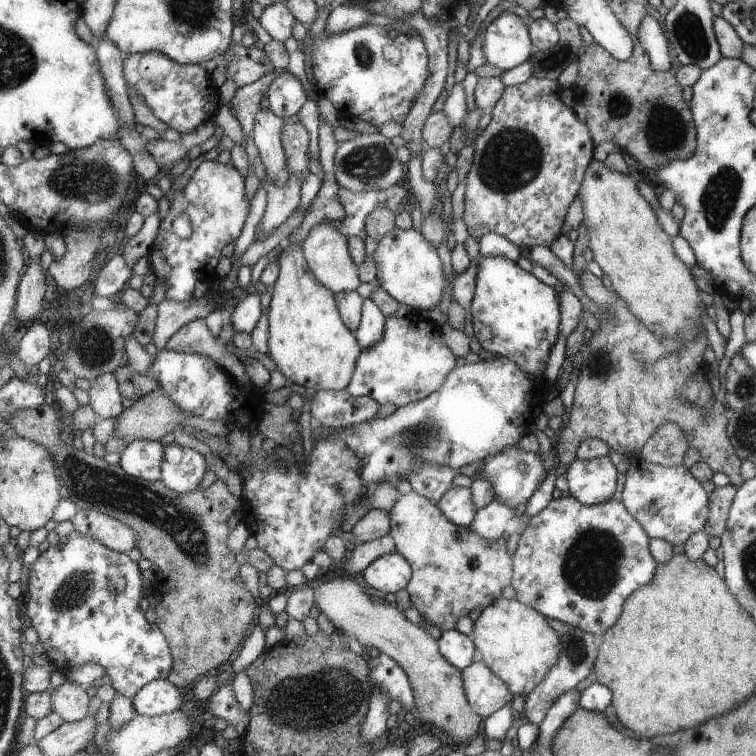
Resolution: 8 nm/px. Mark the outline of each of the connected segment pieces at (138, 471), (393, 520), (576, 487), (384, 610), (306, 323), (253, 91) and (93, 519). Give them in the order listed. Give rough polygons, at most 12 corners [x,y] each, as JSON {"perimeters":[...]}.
{"perimeters":[[[135,439],[120,452],[125,474],[160,478],[163,446]],[[413,489],[387,511],[404,586],[441,631],[512,581],[502,536],[455,526]],[[608,452],[573,459],[565,471],[570,496],[597,505],[617,497]],[[351,576],[313,602],[335,630],[407,675],[416,722],[454,745],[479,730],[461,671],[394,603],[373,604]],[[302,246],[279,254],[267,355],[307,392],[344,389],[360,344]],[[271,69],[257,80],[236,87],[228,102],[243,136],[253,130],[271,80],[287,70]],[[78,509],[75,531],[103,546],[129,553],[137,536],[99,512]]]}

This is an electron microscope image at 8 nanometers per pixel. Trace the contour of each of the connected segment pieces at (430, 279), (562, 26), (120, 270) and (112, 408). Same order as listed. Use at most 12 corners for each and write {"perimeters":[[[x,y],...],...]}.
{"perimeters":[[[394,226],[372,253],[373,281],[403,311],[435,308],[441,260]],[[568,17],[554,24],[553,48],[528,58],[531,74],[555,81],[578,60],[579,26]],[[122,255],[111,256],[93,278],[97,297],[116,295],[130,279]],[[111,372],[90,381],[88,404],[98,418],[116,419],[122,396]]]}

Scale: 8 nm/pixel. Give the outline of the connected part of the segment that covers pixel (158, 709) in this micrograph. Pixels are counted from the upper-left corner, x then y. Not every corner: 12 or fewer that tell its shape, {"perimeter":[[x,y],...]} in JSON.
{"perimeter":[[167,678],[148,682],[132,699],[136,713],[169,714],[183,704]]}

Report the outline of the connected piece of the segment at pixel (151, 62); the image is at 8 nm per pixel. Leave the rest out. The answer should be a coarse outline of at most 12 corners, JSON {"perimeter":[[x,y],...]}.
{"perimeter":[[129,53],[121,72],[180,134],[209,121],[218,91],[201,64]]}

